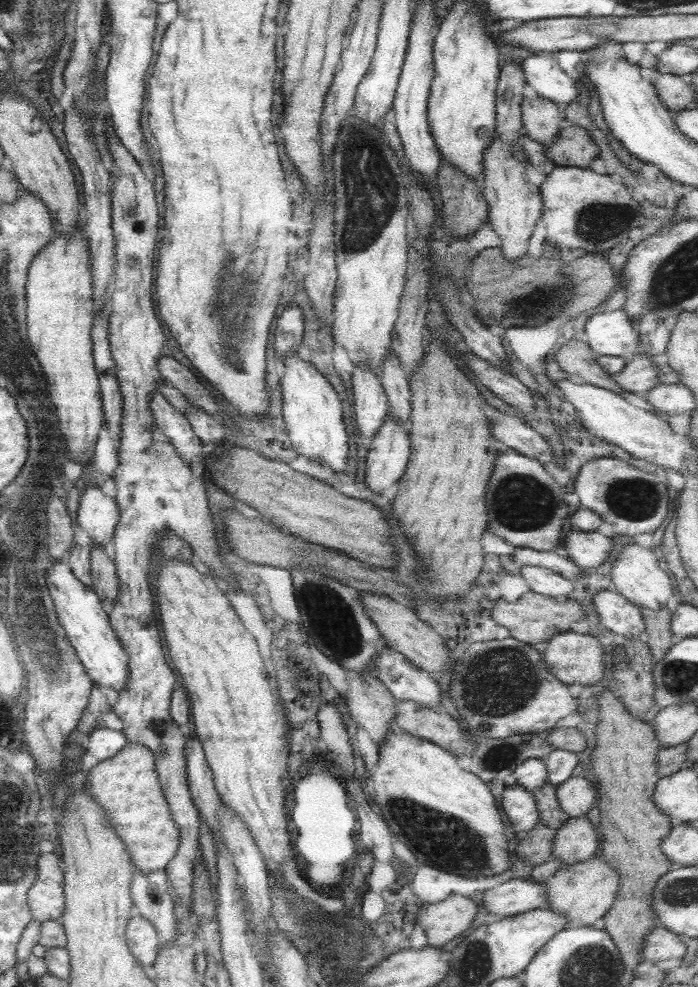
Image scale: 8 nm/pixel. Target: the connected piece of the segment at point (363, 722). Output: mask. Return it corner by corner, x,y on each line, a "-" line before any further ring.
343,669
343,672
347,683
344,701
348,714
378,748
383,738
391,734
394,698
375,677
349,669

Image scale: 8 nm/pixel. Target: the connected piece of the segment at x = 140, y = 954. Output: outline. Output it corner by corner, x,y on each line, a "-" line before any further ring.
132,916
125,925
124,939
129,953
143,971
153,966
159,950
158,937
148,920

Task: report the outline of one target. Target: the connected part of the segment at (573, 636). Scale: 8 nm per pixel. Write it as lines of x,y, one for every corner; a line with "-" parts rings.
568,630
567,632
554,634
538,647
551,676
567,686
570,684
587,686
601,680
603,676
603,651
599,641
595,639
595,634
589,636
589,634
579,634

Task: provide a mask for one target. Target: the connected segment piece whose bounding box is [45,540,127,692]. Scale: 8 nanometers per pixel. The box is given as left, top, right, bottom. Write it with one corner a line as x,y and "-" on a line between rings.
77,540
69,549
67,565
53,561
53,564
46,568
46,589
58,624
93,685
117,692
126,682
127,655
124,654
118,637
111,630
99,597
90,588
90,547
91,543
80,543

